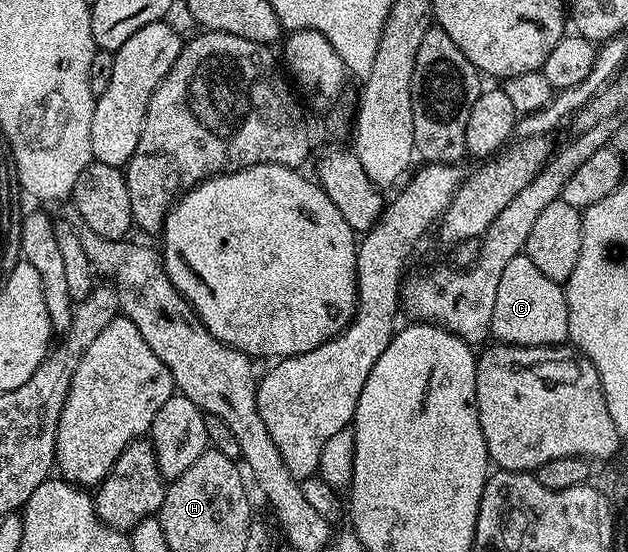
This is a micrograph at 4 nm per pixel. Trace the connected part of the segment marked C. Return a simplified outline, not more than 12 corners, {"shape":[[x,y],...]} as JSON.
{"shape":[[526,252],[505,264],[492,335],[509,346],[568,341],[564,287]]}

